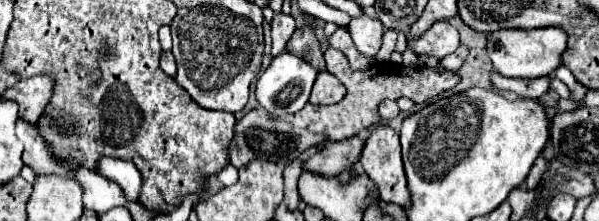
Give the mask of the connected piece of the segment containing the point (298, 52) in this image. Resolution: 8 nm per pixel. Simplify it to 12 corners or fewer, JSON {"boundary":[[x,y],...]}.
{"boundary":[[312,27],[296,29],[288,53],[324,71],[324,59]]}

